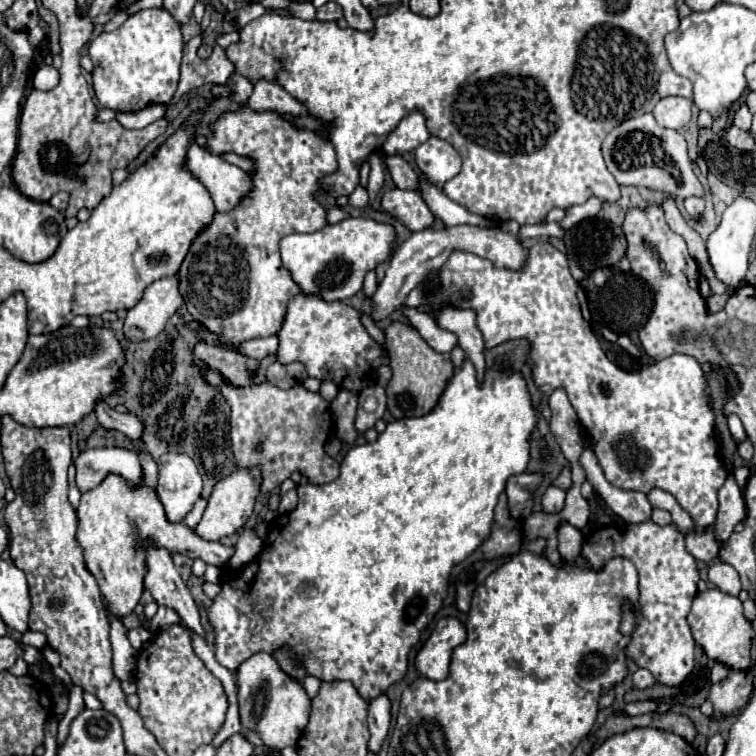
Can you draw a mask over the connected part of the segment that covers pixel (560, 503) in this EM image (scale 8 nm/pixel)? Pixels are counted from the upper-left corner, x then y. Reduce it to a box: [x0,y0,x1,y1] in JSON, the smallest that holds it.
[542,486,566,512]

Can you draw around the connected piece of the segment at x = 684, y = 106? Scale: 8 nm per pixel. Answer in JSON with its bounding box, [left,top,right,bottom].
[652,96,692,130]

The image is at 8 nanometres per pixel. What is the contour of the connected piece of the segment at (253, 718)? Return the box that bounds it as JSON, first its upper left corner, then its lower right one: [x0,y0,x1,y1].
[238,652,310,748]

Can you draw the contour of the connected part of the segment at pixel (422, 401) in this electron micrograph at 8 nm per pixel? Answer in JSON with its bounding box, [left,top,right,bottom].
[384,322,454,418]

